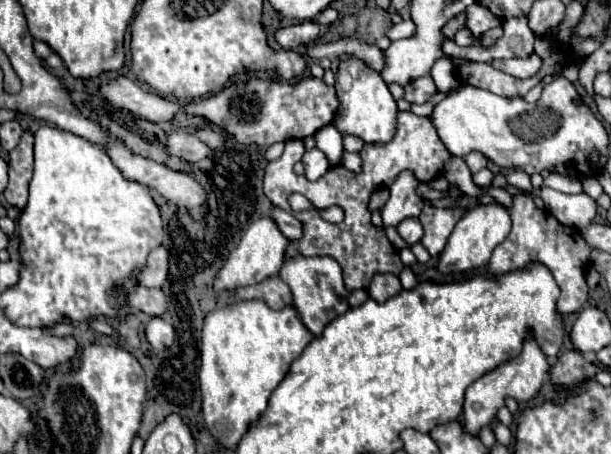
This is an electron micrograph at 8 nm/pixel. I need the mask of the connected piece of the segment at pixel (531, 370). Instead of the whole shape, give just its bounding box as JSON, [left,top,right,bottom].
[464,341,548,435]

